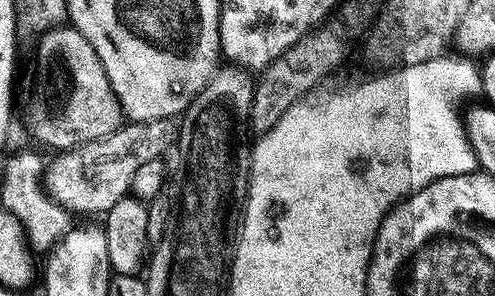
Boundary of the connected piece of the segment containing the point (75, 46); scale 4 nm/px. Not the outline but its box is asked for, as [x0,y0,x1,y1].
[36,26,124,141]

